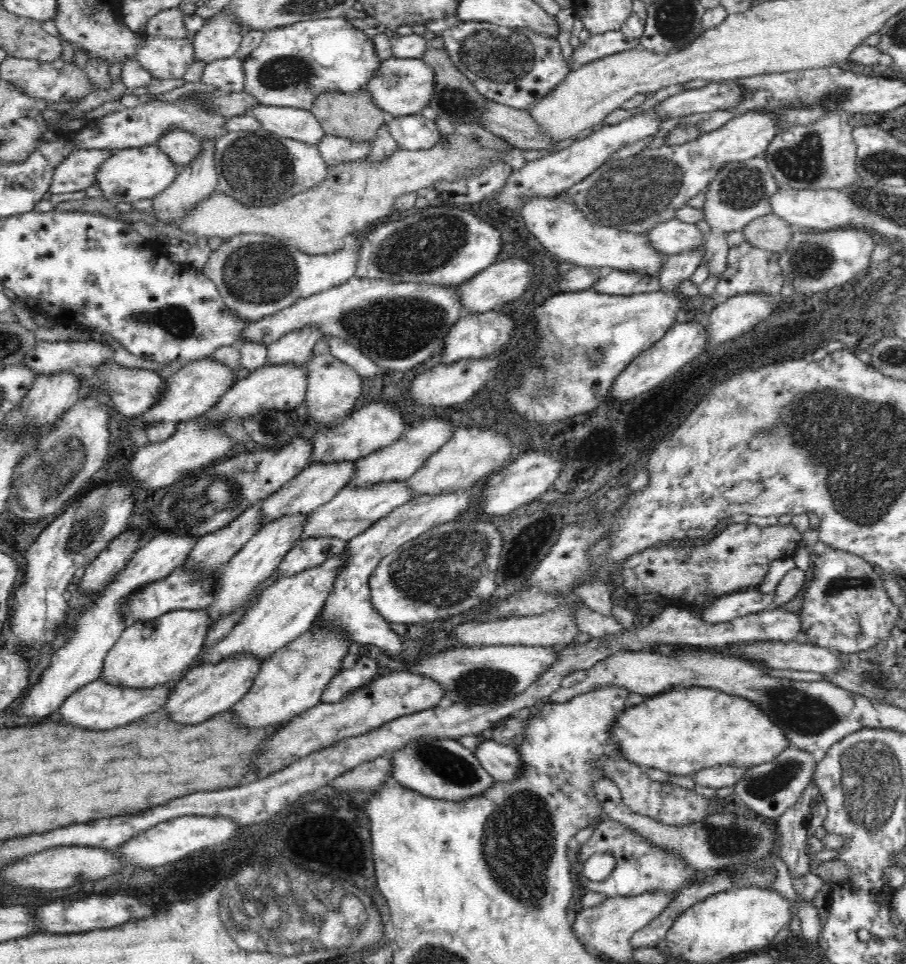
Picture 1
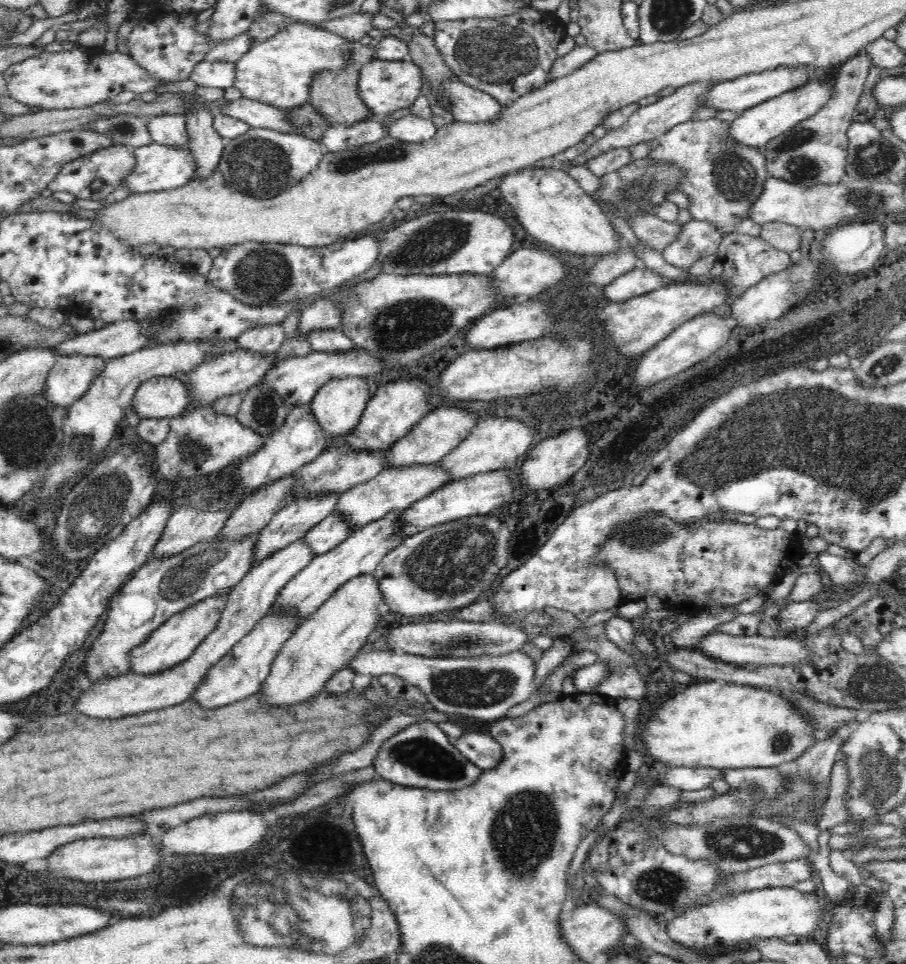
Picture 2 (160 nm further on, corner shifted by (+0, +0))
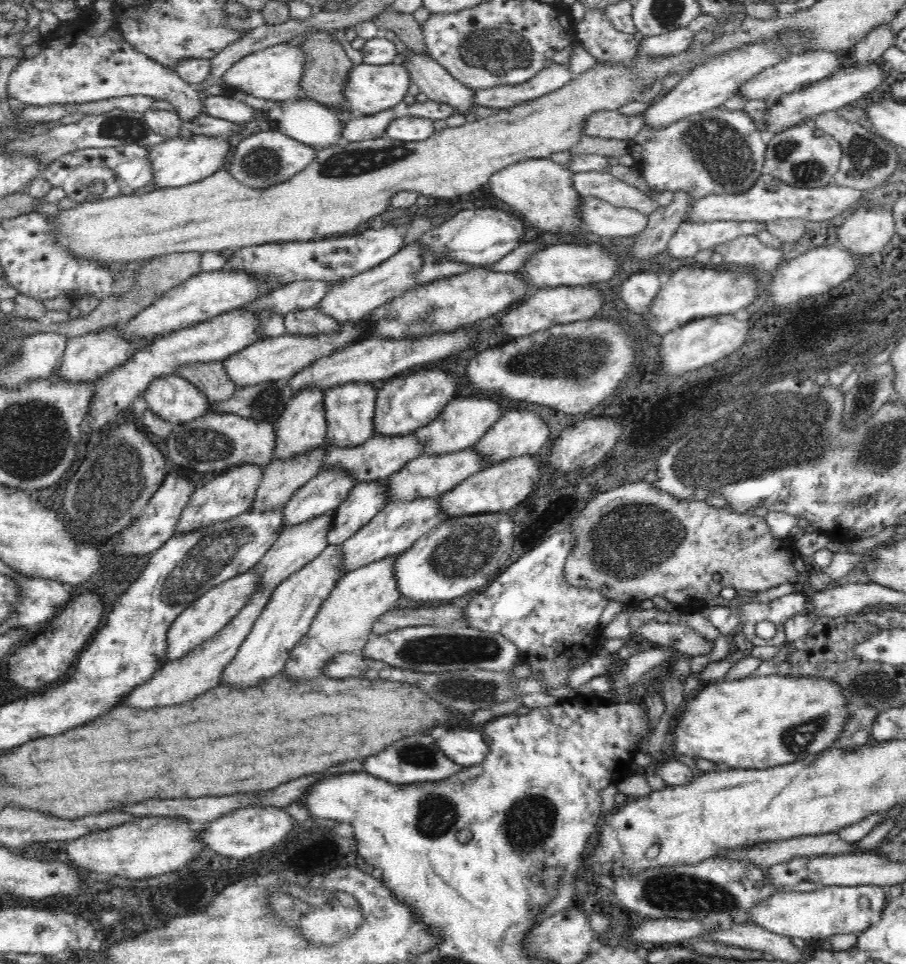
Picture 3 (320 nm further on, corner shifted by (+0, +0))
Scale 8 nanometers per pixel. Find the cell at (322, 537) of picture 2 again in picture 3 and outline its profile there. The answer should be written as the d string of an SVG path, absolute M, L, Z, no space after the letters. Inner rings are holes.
M386 480L357 483L346 500L337 508L337 514L326 536L328 544L341 545L344 540L348 540L387 506L386 498L388 498Z

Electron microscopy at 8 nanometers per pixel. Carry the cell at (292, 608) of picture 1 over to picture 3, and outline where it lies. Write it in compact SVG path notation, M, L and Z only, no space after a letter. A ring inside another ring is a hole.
M440 497L414 499L406 502L390 502L368 524L360 527L342 545L343 576L350 571L405 552L430 529L450 519L441 510Z

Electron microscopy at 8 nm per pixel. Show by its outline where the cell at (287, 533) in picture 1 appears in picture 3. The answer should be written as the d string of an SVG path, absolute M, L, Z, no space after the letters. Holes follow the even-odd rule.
M321 470L317 476L300 487L286 504L283 509L285 521L282 530L337 510L357 483L359 481L346 470Z

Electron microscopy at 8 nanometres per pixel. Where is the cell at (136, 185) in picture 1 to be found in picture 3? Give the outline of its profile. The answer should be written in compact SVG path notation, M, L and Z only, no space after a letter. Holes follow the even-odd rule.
M185 134L157 144L154 148L148 150L152 171L154 171L154 182L152 183L157 184L162 189L178 188L204 180L207 176L212 176L218 169L227 166L233 142L233 139L203 134Z

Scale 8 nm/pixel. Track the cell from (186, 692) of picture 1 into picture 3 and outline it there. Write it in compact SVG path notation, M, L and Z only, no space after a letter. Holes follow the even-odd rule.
M329 544L314 560L278 584L246 640L238 648L238 654L224 668L220 684L251 687L282 673L290 651L306 636L322 602L343 578L342 568L342 545Z

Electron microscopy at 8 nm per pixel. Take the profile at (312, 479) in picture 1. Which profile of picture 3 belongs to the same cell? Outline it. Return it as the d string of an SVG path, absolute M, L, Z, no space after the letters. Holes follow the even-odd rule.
M376 433L364 445L355 448L338 448L330 444L322 470L326 470L326 468L346 470L350 476L354 476L354 479L359 482L384 481L399 472L406 464L423 455L424 448L425 446L421 444L414 433L398 436Z

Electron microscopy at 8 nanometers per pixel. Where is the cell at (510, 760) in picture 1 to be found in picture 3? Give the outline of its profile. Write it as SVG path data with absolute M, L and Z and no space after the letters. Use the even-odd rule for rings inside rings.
M474 730L446 732L436 740L436 744L446 756L450 756L450 760L466 767L481 763L490 752L485 740L482 740L482 733Z

